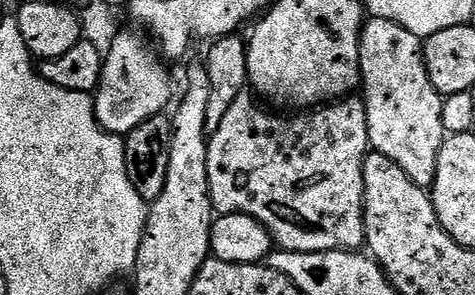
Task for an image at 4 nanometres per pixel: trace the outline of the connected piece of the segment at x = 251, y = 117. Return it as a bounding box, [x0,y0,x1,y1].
[208,92,371,254]

